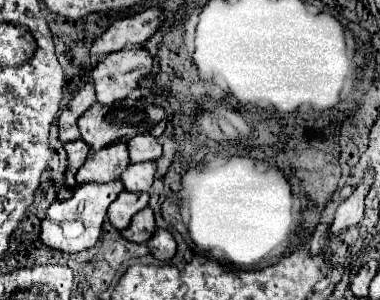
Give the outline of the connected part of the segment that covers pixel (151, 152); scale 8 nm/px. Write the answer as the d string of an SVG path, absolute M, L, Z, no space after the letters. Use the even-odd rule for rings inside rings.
M138 134L128 140L130 160L132 162L154 162L162 156L162 146L152 134Z

